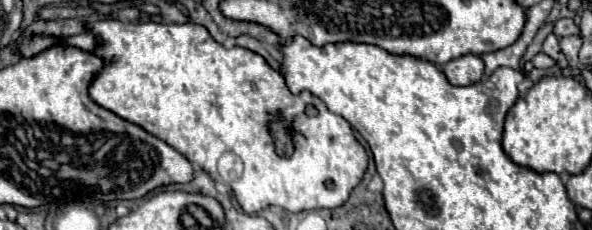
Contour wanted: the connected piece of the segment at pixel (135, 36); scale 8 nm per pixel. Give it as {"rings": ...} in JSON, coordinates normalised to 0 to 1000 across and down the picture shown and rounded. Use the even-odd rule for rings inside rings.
{"rings":[[[164,87],[147,104],[147,130],[160,148],[164,200],[157,235],[174,261],[174,296],[150,365],[154,435],[282,617],[316,696],[350,739],[363,783],[370,783],[367,696],[373,670],[397,661],[410,696],[414,739],[410,765],[387,809],[414,922],[431,930],[451,896],[475,896],[488,922],[573,904],[613,774],[620,661],[600,609],[590,530],[563,496],[525,400],[492,409],[481,339],[441,243],[404,200],[383,217],[333,104],[211,104],[201,87]],[[471,574],[488,583],[488,600],[471,609]],[[552,791],[563,791],[563,817],[556,817]]]}

